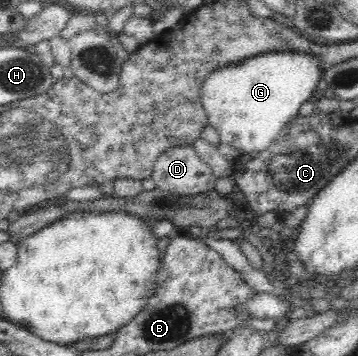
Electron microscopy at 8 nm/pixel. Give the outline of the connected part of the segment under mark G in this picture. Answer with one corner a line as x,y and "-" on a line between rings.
292,50
261,53
236,65
214,70
201,89
208,123
220,135
220,141
242,154
268,149
288,121
298,113
304,101
316,99
312,91
323,79
320,60

